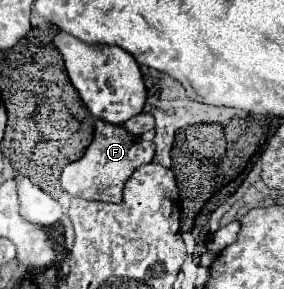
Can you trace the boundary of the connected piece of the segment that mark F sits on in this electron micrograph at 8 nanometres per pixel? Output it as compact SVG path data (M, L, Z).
M96 121L96 131L94 131L92 143L88 145L86 153L78 161L72 161L62 169L60 185L64 191L68 191L74 197L118 203L118 201L122 201L124 183L130 179L130 175L140 165L150 163L152 157L154 157L152 141L144 141L140 137L126 133L126 129L122 125L110 125L106 121Z

